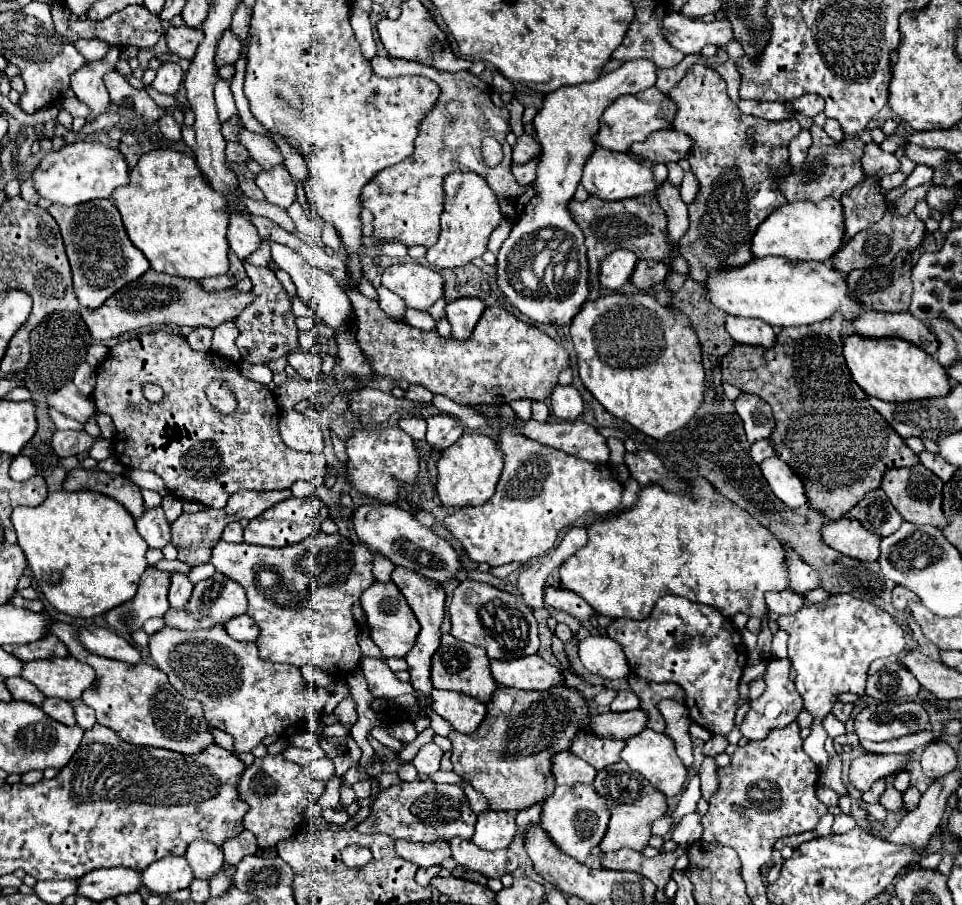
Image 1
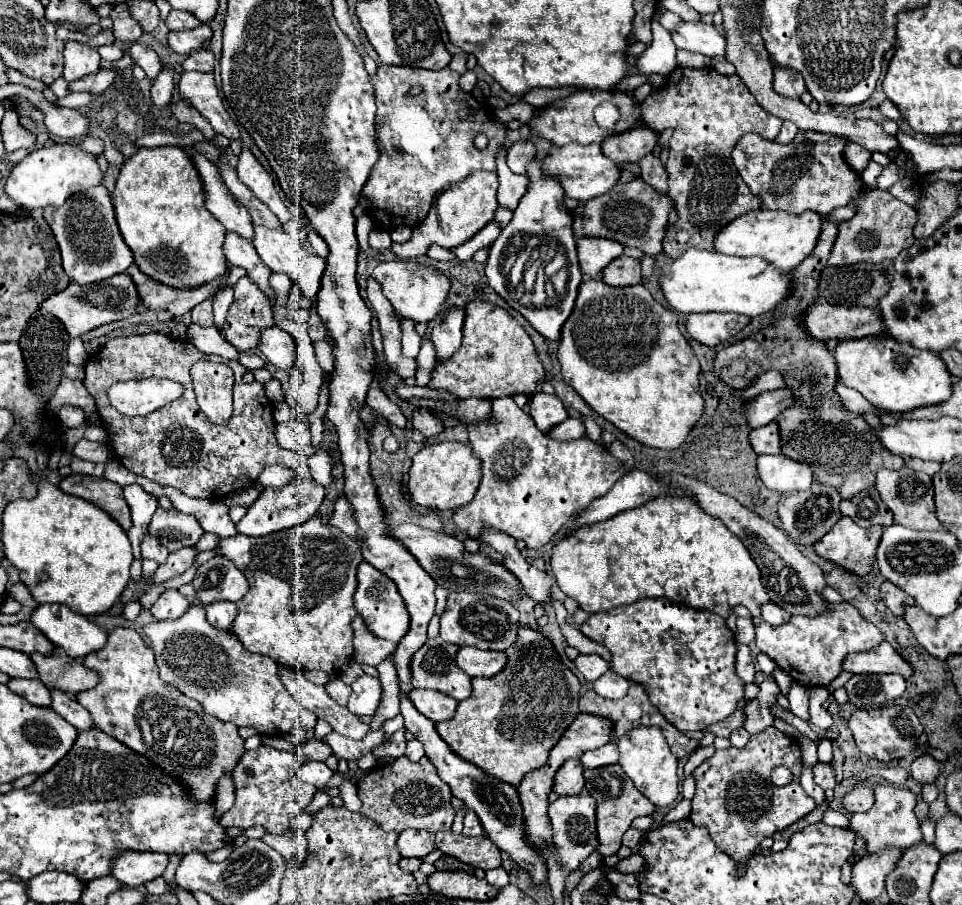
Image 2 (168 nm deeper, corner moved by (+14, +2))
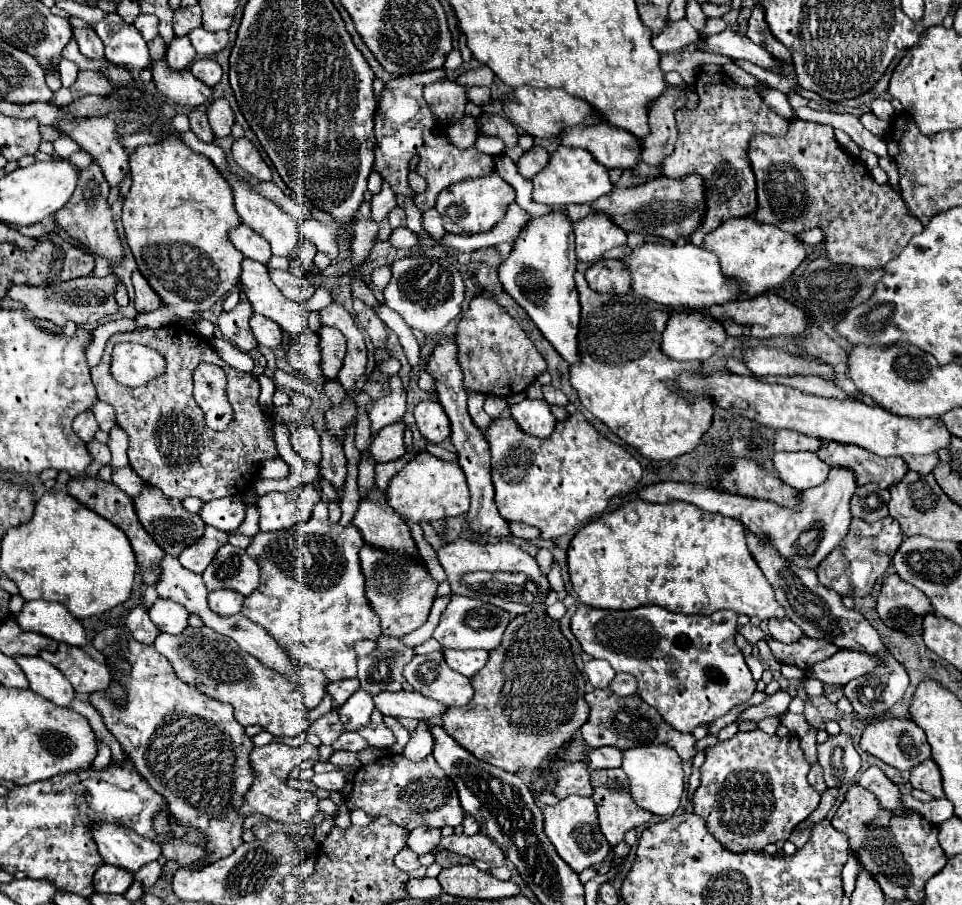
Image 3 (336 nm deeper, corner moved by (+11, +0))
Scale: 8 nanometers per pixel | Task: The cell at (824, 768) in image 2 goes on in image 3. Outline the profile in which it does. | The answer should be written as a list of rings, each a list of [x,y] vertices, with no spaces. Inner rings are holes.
[[[844,732],[818,744],[818,762],[824,768],[824,782],[828,788],[850,784],[860,770],[860,754],[856,752],[852,738]]]

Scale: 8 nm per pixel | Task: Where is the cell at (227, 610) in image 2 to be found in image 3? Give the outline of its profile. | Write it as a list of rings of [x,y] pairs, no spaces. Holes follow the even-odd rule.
[[[216,590],[208,594],[208,606],[212,612],[220,616],[236,616],[242,610],[244,596],[236,594],[234,590]]]

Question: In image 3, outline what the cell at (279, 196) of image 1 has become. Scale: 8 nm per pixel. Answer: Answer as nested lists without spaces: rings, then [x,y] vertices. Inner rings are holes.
[[[248,138],[236,140],[232,146],[232,156],[236,164],[252,178],[256,180],[272,180],[272,172],[268,164],[262,160],[260,152],[254,148],[254,144]]]

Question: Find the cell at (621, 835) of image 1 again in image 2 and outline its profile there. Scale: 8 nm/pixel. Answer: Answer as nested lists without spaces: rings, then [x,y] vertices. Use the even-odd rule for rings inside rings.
[[[619,764],[585,770],[585,780],[587,780],[585,784],[587,792],[597,800],[597,834],[599,834],[597,852],[603,856],[613,856],[621,848],[621,836],[631,826],[631,820],[637,816],[651,816],[655,806],[635,788],[633,780],[625,776]]]

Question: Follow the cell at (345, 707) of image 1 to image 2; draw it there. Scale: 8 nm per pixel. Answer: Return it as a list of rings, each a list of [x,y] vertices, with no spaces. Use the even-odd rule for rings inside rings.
[[[333,678],[331,682],[327,682],[327,684],[325,684],[325,690],[329,692],[329,696],[331,696],[339,706],[345,706],[345,704],[347,704],[347,698],[349,698],[349,694],[351,694],[351,686],[345,684],[345,682],[339,680],[339,678]]]

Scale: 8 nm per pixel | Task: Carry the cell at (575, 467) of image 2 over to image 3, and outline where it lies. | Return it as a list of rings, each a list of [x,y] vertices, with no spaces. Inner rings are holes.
[[[580,412],[572,414],[564,422],[558,422],[552,436],[544,440],[526,434],[520,426],[516,426],[516,420],[512,416],[494,418],[484,432],[484,438],[492,452],[492,484],[500,516],[506,522],[522,522],[540,528],[540,540],[554,540],[568,534],[576,526],[590,522],[608,508],[608,502],[614,496],[630,494],[642,476],[638,460],[622,446],[602,436]]]

